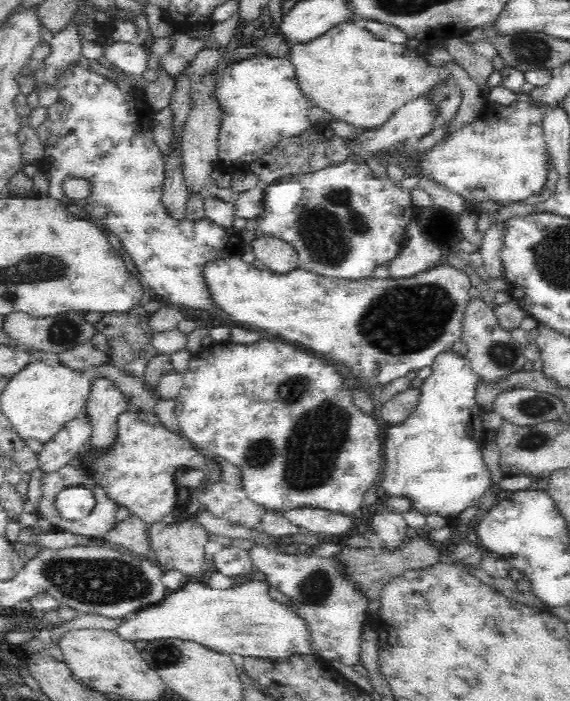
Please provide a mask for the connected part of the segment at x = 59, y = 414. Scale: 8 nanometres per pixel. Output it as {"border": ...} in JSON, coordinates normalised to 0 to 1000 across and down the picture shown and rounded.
{"border":[[[58,512],[42,528],[14,541],[2,563],[2,588],[12,601],[21,602],[23,612],[39,626],[60,626],[81,633],[151,579],[158,553],[161,541],[140,526],[125,526],[112,519],[86,522]]]}

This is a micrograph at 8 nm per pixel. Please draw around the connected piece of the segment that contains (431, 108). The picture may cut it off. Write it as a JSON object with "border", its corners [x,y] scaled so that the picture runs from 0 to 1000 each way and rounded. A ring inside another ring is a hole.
{"border":[[[747,133],[733,136],[732,138],[716,141],[705,151],[698,153],[688,161],[688,165],[681,168],[670,180],[658,184],[640,184],[635,191],[628,191],[616,198],[607,198],[607,207],[614,211],[616,217],[625,223],[632,223],[635,228],[646,235],[646,238],[656,247],[656,252],[663,252],[670,257],[682,257],[681,245],[677,245],[679,233],[667,231],[665,221],[674,214],[681,214],[682,208],[689,205],[704,205],[714,197],[730,194],[730,197],[740,197],[747,191],[754,190],[761,183],[761,171],[768,167],[768,144],[765,138],[758,141],[754,136]]]}

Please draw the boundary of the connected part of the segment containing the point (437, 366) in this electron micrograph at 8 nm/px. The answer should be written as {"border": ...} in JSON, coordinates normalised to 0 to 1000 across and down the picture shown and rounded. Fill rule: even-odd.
{"border":[[[795,498],[770,502],[754,525],[758,525],[754,536],[740,541],[730,583],[709,598],[709,602],[681,608],[675,616],[677,626],[672,635],[675,670],[668,702],[677,708],[716,709],[723,725],[744,735],[765,730],[781,740],[793,740],[825,722],[839,723],[842,709],[867,690],[844,646],[842,623],[847,622],[849,613],[842,603],[849,591],[832,569],[842,539],[828,528],[826,516]]]}

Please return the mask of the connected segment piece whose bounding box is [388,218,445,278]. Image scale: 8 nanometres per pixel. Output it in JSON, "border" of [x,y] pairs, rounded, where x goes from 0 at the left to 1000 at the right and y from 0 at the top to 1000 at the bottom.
{"border":[[[730,311],[716,320],[711,337],[704,358],[681,377],[686,397],[719,397],[779,372],[779,359],[740,335]]]}

